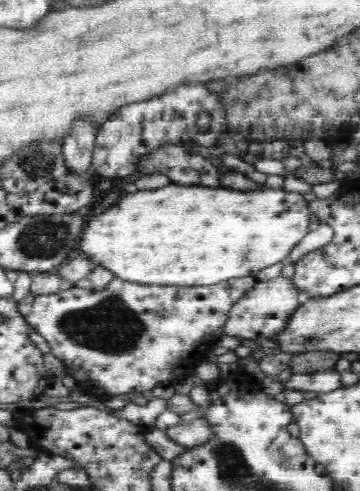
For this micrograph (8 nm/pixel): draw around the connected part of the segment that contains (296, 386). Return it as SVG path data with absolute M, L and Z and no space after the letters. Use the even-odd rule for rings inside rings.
M334 369L315 374L294 374L282 381L285 391L300 391L300 393L330 394L342 387L340 375Z

